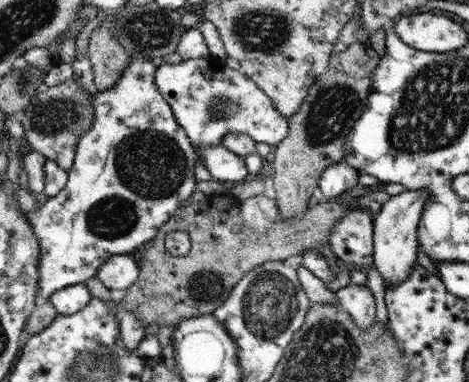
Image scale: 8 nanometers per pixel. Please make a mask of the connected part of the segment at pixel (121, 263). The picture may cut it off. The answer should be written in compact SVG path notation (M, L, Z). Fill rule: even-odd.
M128 254L112 255L100 265L97 276L109 291L131 288L137 281L140 268L133 256Z

